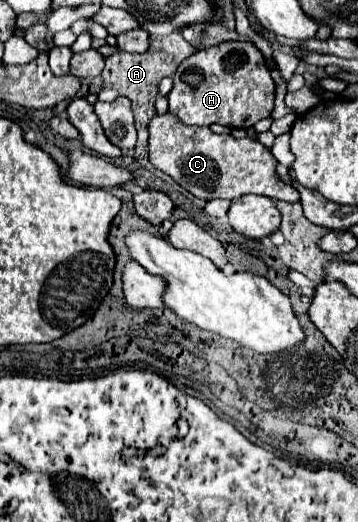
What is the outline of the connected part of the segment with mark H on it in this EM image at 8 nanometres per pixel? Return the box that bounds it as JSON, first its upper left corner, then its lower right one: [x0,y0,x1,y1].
[167,40,275,130]

